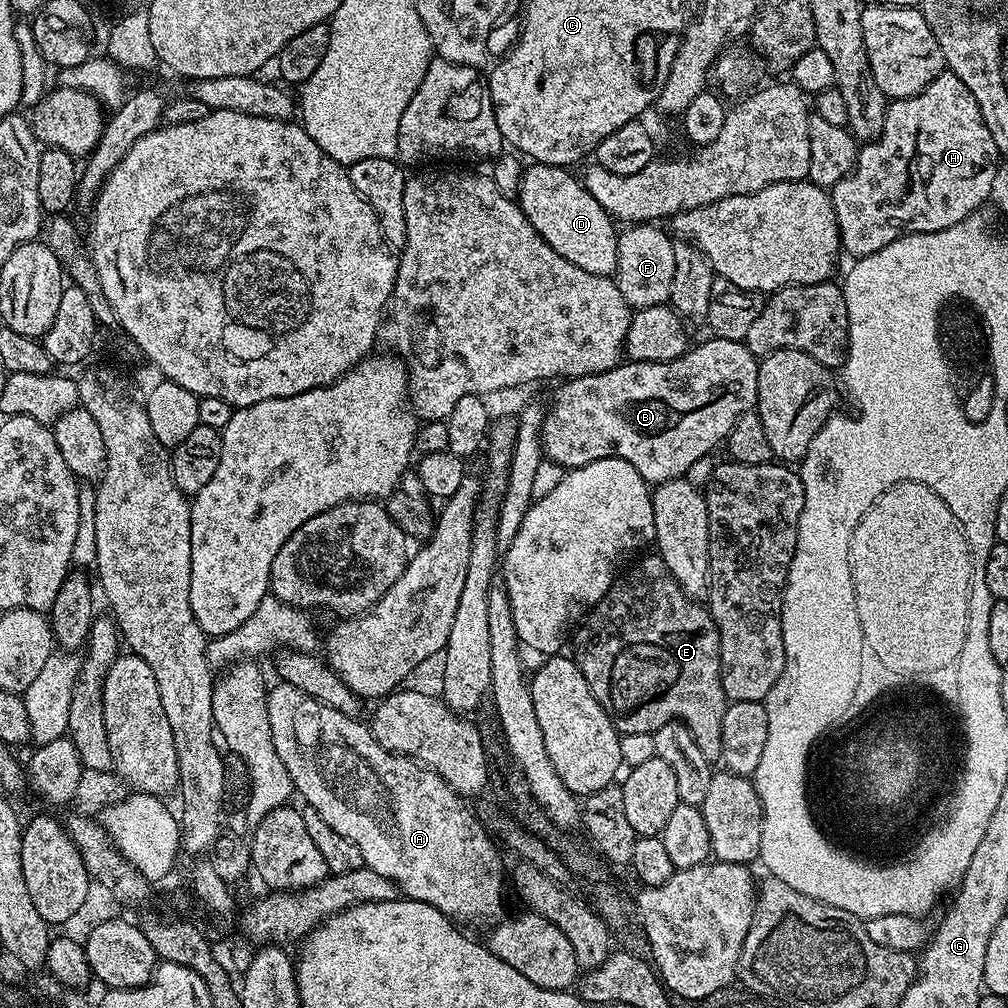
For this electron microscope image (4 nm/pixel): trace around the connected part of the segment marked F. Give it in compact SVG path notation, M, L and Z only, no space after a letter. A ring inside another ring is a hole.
M652 222L634 224L625 227L616 238L618 258L614 279L618 290L622 290L622 298L626 298L628 307L633 310L653 308L670 301L670 288L674 283L674 240L660 228L663 227Z

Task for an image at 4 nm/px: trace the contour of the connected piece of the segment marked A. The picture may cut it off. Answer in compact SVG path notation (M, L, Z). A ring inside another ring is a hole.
M276 682L276 685L273 683L267 689L267 697L270 731L273 735L274 748L278 752L278 757L281 758L283 765L286 766L287 773L290 774L295 791L298 796L305 800L303 803L309 808L318 810L318 814L322 814L323 820L333 830L338 830L338 834L342 834L342 838L350 838L350 842L354 842L354 846L358 846L358 850L364 859L364 867L382 874L382 878L390 878L390 882L394 882L397 889L407 899L426 902L430 906L434 906L443 916L447 916L449 920L457 925L468 926L464 924L473 924L476 928L485 927L484 929L487 929L489 926L495 926L505 919L504 884L506 888L506 868L504 872L504 864L500 861L500 852L496 849L498 847L497 841L493 839L488 829L481 824L475 811L469 805L468 808L464 805L467 804L465 797L455 792L438 773L413 760L411 756L402 756L398 752L385 750L374 738L372 729L367 723L359 724L361 721L357 717L338 714L338 710L310 698L310 694L298 690L298 686L290 686L283 682Z

